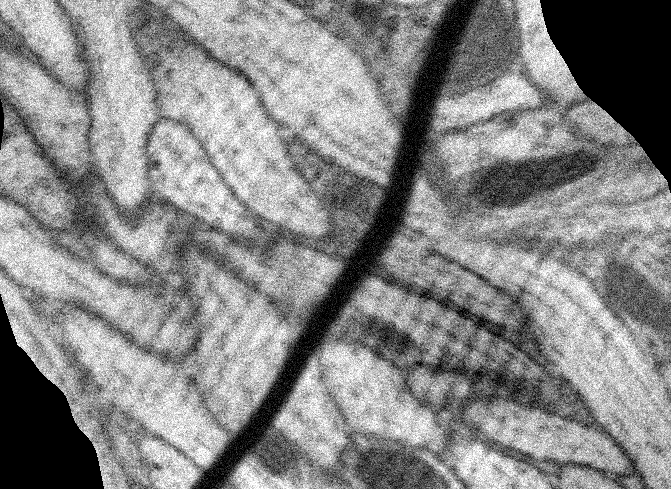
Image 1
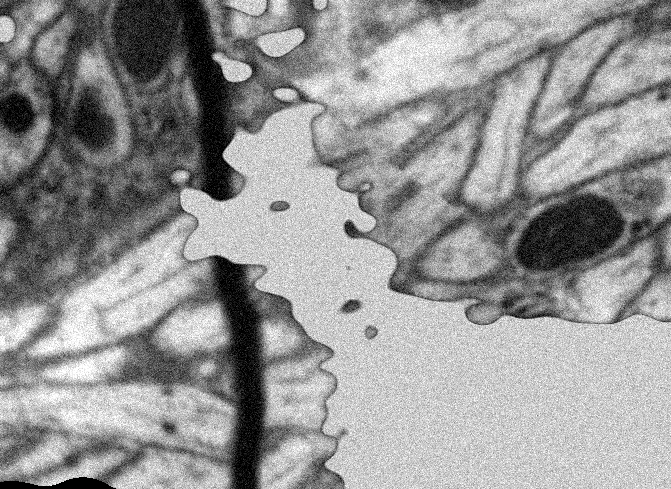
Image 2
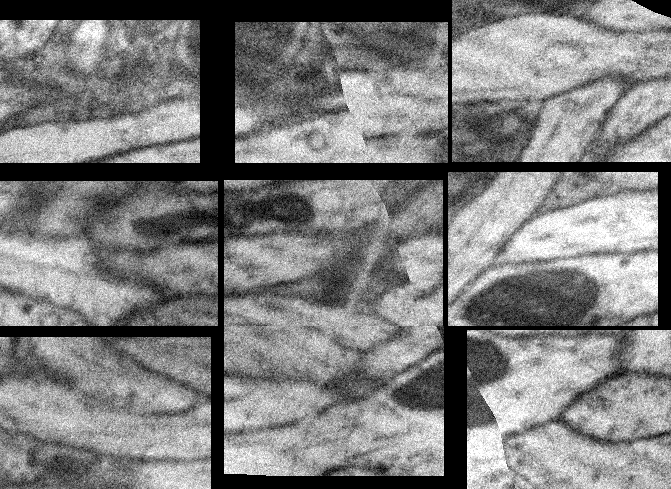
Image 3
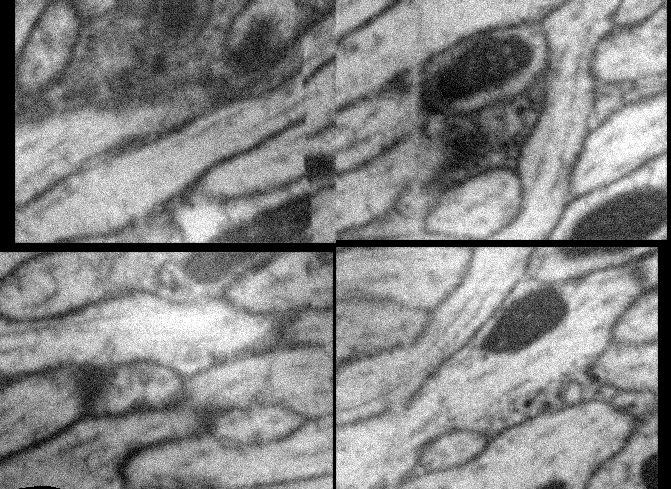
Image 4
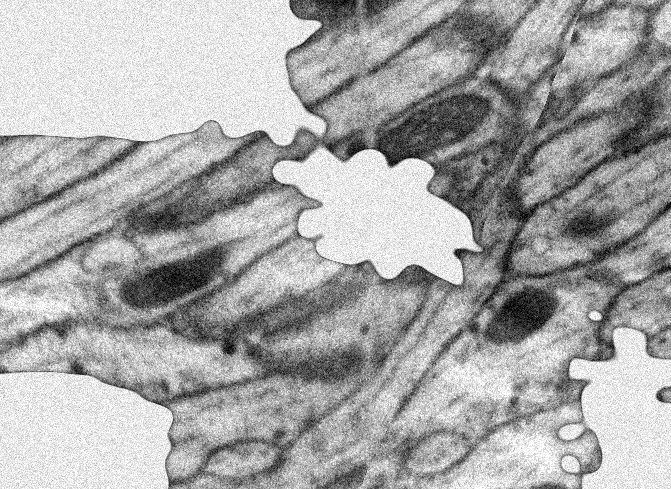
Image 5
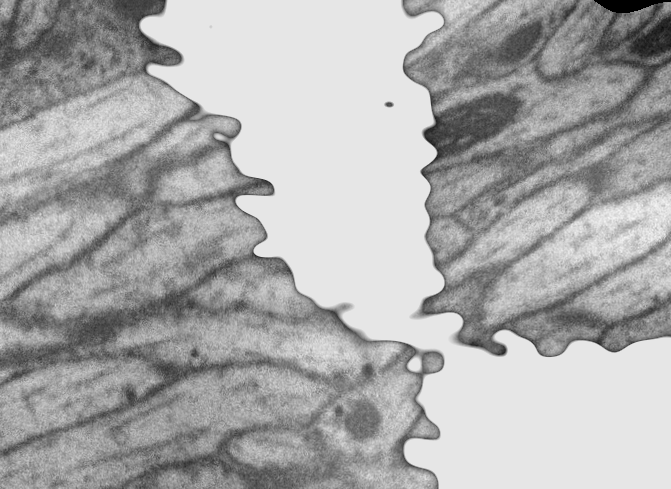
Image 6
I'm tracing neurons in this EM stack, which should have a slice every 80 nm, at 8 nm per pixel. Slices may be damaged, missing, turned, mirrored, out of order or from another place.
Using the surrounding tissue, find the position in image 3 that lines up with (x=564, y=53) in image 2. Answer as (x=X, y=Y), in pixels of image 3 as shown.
(x=622, y=105)

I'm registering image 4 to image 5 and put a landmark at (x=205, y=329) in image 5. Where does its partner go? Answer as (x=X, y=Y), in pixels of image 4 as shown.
(x=270, y=296)

